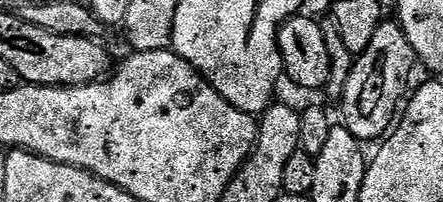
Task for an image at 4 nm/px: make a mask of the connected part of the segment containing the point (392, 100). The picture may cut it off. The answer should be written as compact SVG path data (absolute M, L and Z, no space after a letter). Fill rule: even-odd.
M394 19L382 20L380 27L376 27L376 36L372 38L372 43L368 43L364 52L357 54L340 98L341 120L358 141L377 142L391 132L396 114L407 96L406 80L409 79L414 65L416 66L414 48L412 43L408 43L408 35L404 35L402 26Z

